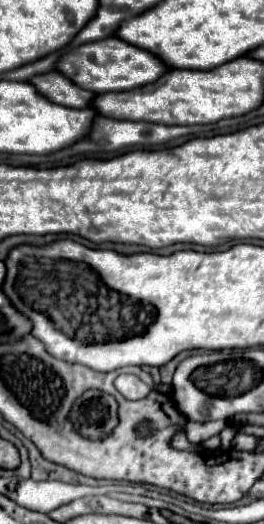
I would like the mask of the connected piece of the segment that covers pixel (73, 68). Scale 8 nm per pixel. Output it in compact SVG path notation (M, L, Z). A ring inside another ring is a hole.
M117 36L99 40L99 42L91 42L91 44L83 44L75 50L67 52L61 58L61 62L57 64L57 68L71 82L75 82L77 86L81 86L85 90L91 90L95 94L123 92L123 90L133 90L133 88L139 88L139 86L147 86L147 84L153 84L165 72L171 70L155 54L151 54L151 52L139 48L139 46L131 46L129 42L125 42Z

